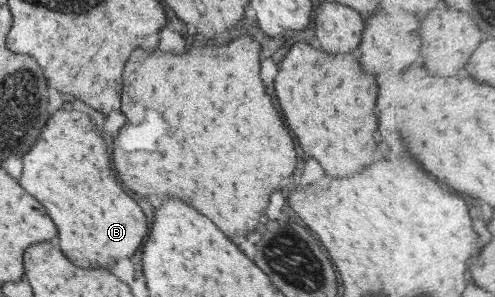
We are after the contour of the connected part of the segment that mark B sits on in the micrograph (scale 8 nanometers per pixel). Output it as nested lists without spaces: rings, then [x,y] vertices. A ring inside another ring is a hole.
[[[69,102],[63,104],[47,124],[43,126],[37,142],[29,148],[29,152],[21,158],[23,172],[19,178],[19,186],[33,196],[49,214],[57,228],[57,246],[59,250],[79,268],[89,266],[109,266],[109,260],[129,258],[139,246],[141,238],[147,234],[147,222],[141,208],[119,188],[113,170],[109,174],[109,160],[103,140],[89,130],[89,118],[71,108]]]

